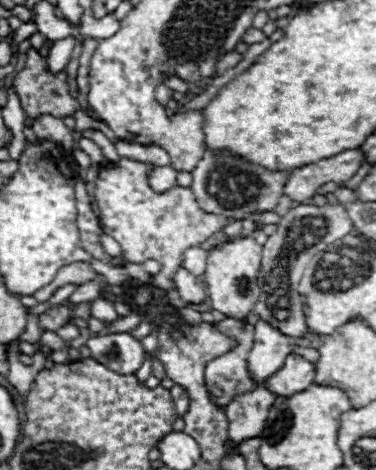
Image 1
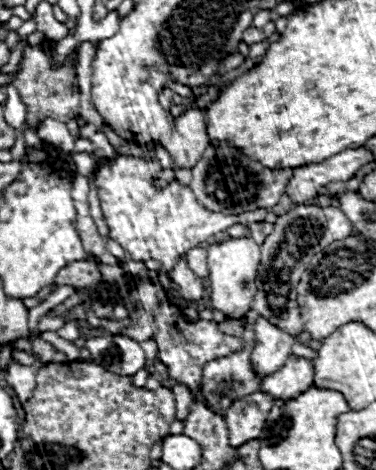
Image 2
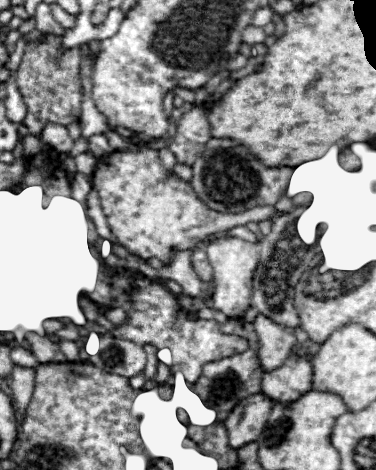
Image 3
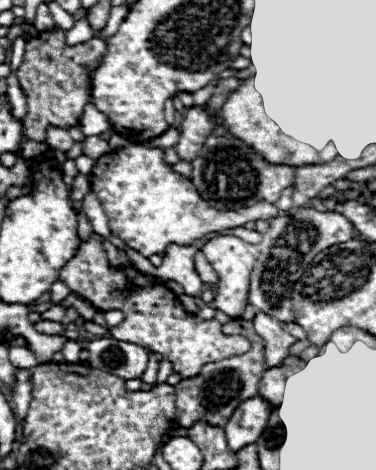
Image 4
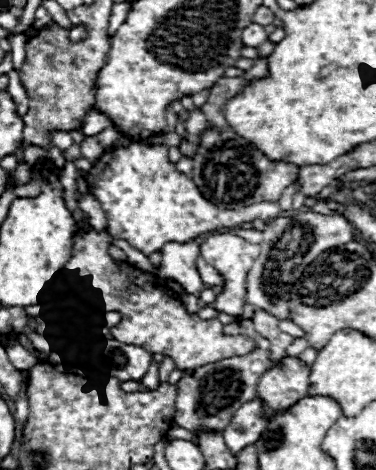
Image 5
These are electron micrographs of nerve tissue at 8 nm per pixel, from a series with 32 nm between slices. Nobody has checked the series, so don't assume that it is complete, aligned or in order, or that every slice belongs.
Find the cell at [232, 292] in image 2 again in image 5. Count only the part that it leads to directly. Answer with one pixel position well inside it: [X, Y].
[233, 256]

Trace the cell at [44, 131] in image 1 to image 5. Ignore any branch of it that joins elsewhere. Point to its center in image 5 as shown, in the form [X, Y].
[62, 140]

